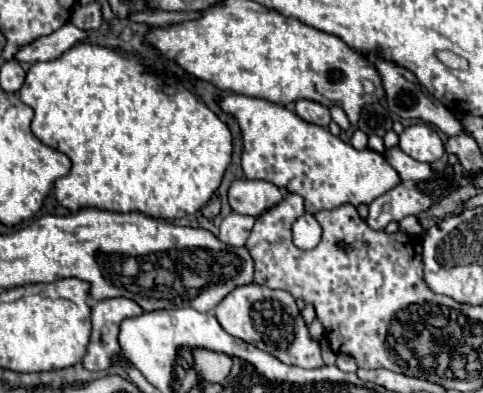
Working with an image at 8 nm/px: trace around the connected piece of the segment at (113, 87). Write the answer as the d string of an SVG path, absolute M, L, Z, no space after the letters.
M77 44L51 62L35 62L19 96L35 112L31 132L71 160L69 174L53 184L57 202L71 212L89 204L111 212L139 210L147 216L177 220L209 202L231 162L229 128L189 88L165 74L151 72L137 58L103 46Z

